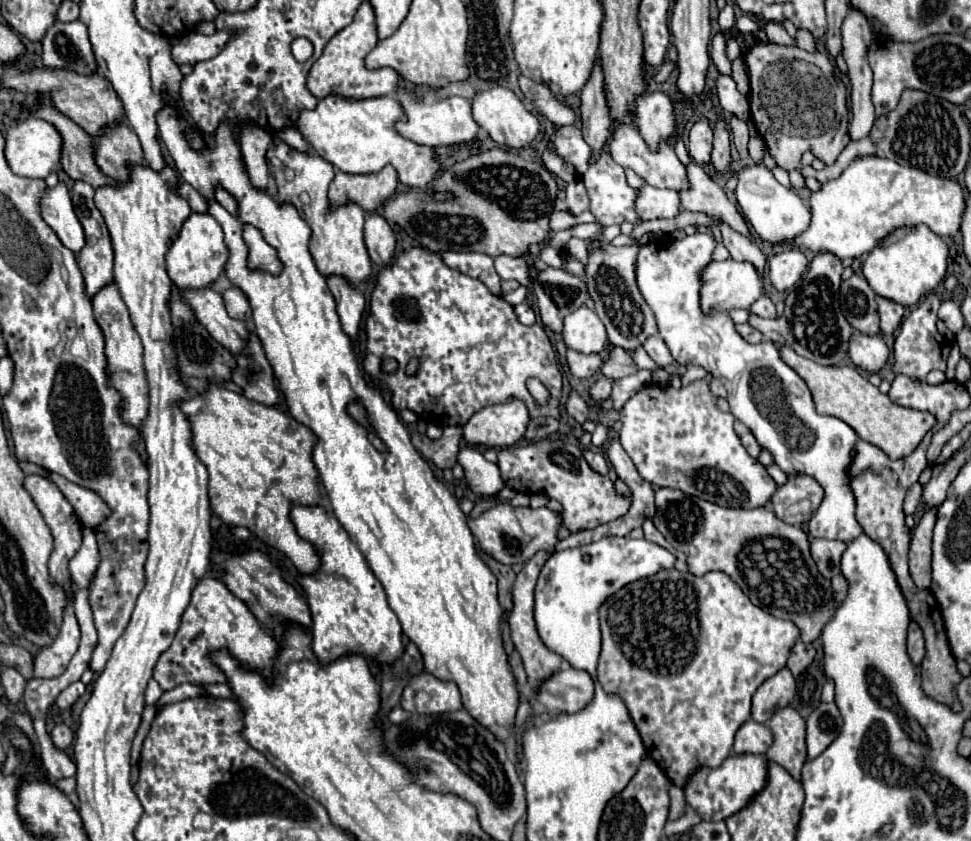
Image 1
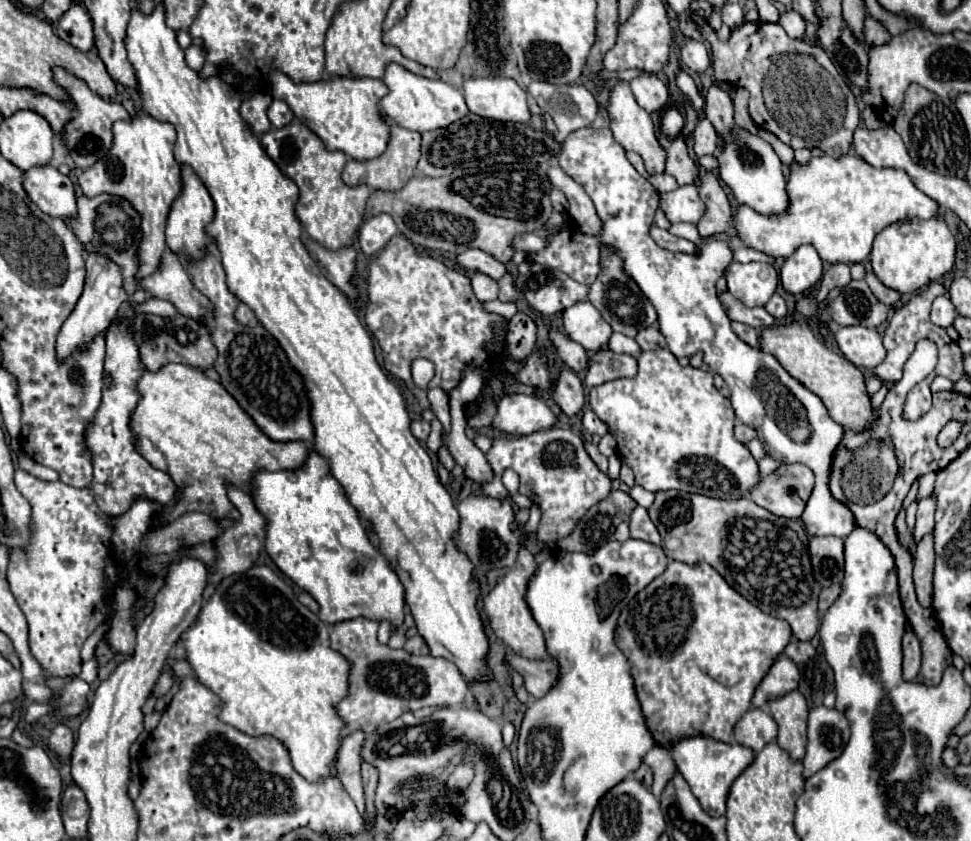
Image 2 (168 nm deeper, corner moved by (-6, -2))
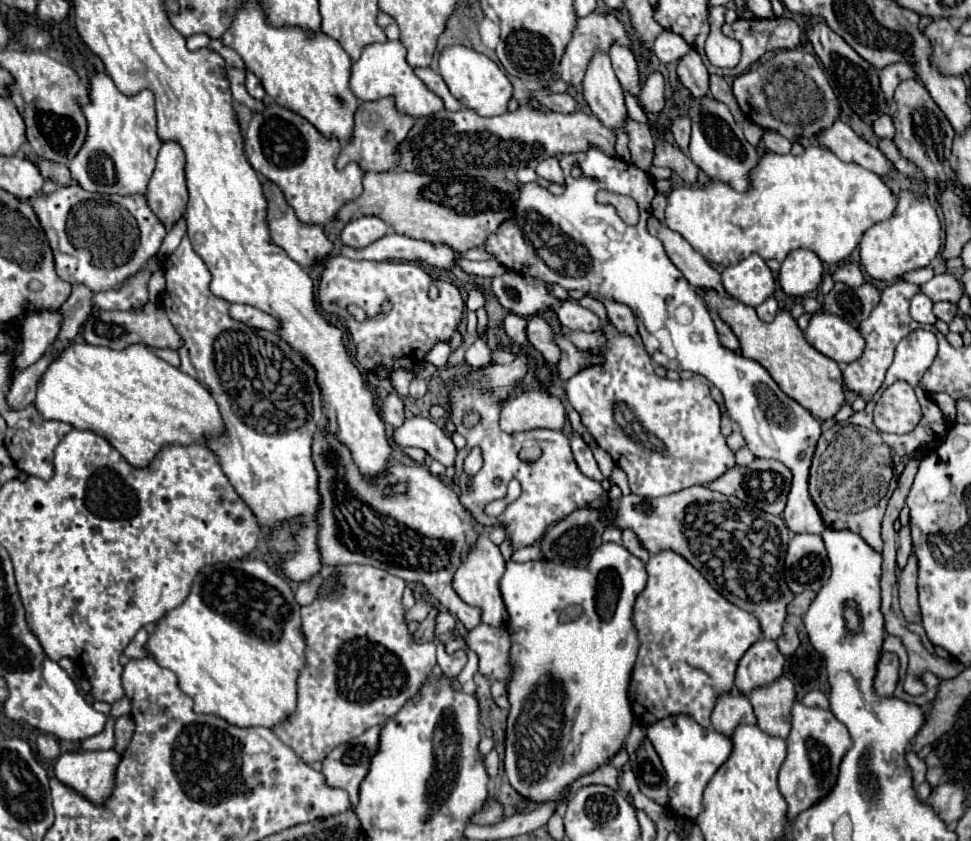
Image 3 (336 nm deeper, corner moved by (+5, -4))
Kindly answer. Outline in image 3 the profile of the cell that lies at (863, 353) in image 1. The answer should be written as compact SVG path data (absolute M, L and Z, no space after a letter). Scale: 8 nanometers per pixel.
M813 314L805 336L813 348L841 366L859 360L865 350L865 338L861 332L833 314Z

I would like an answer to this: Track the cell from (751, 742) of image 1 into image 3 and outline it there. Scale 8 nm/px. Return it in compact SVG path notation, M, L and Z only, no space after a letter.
M739 692L723 694L717 700L715 710L711 714L713 728L725 736L731 736L733 728L737 728L737 724L755 724L755 722L757 722L757 718L753 714L753 706L751 706L749 698Z

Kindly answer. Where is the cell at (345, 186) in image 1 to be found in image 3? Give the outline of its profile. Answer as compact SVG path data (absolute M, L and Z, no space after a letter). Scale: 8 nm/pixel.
M381 98L375 102L363 102L355 112L355 130L353 140L343 144L341 156L337 158L337 168L345 168L345 164L355 162L361 164L363 172L389 172L397 168L397 148L401 140L405 140L407 132L413 128L415 120L409 116L401 116L395 110L391 98Z

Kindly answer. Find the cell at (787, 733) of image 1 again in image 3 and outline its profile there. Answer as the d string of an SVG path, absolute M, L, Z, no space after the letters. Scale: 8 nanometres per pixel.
M781 676L773 684L753 690L749 700L757 716L757 726L765 734L785 740L791 730L791 708L795 704L793 682Z

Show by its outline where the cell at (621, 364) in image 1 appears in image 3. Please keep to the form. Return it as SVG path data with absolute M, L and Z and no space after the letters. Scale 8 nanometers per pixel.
M561 334L555 336L555 342L561 348L561 362L557 364L557 376L561 380L569 380L569 376L575 376L577 372L581 372L585 364L593 364L593 360L597 360L597 356L585 356L585 350L577 348L573 342L569 342Z

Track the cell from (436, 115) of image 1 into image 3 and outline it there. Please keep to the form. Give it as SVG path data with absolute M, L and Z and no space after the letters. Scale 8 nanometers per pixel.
M397 40L385 44L369 44L363 50L361 58L353 64L351 90L363 102L373 102L385 96L393 96L397 112L405 112L405 116L413 118L433 116L433 112L445 110L445 102L435 92L429 92L429 88L425 88L425 84L415 76L413 68L405 62L405 48Z

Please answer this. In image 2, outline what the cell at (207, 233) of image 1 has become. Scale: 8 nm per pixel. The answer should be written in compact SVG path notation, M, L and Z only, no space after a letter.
M182 164L180 176L182 176L182 190L172 202L166 220L166 244L170 250L176 250L176 254L180 254L182 260L202 258L204 248L212 246L212 240L208 238L208 234L204 234L204 226L212 220L212 198L190 166Z

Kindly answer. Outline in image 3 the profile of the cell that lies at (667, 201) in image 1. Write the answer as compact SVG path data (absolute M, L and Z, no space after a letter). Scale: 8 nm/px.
M809 146L801 156L765 154L751 172L751 184L753 188L745 194L737 194L723 182L711 182L703 188L675 188L667 198L665 224L679 232L707 260L713 260L719 266L737 264L753 252L757 252L763 260L775 258L783 262L785 256L797 248L815 252L825 264L839 264L851 256L865 230L889 218L897 208L897 196L875 172L857 164L847 164L827 148L819 146Z

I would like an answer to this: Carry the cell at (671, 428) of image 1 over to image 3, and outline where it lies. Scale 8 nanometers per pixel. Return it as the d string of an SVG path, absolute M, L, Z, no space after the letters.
M603 324L603 330L607 334L607 350L603 352L607 362L603 366L589 366L569 378L565 382L565 392L597 446L625 470L631 492L645 498L657 498L691 486L707 486L733 468L735 454L719 432L721 412L709 394L709 380L701 374L693 374L689 380L661 378L655 374L651 356L645 352L641 338L621 336L613 324Z

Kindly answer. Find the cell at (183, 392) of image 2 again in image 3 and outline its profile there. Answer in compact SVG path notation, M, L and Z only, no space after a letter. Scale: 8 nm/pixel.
M71 344L45 372L43 376L43 384L37 390L37 398L35 398L35 406L37 410L47 418L47 420L61 420L61 422L69 422L71 426L79 428L79 430L91 430L103 438L107 438L111 442L111 446L135 468L147 468L155 456L159 454L161 448L165 446L193 446L193 444L205 444L205 440L209 440L209 436L217 436L217 432L221 432L221 428L225 428L225 424L221 424L221 414L217 408L217 402L213 400L213 396L209 396L209 390L203 388L195 378L191 378L189 374L181 372L179 368L173 368L171 364L163 362L159 356L155 356L149 348L141 346L141 344L133 344L125 350L111 350L111 348L99 348L99 346L91 346L91 344Z

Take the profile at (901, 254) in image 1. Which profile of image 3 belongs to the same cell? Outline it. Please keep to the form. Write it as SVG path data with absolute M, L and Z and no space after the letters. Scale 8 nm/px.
M901 196L893 216L877 222L863 234L859 250L867 274L879 282L897 282L903 274L929 266L941 250L941 224L935 208L923 196Z

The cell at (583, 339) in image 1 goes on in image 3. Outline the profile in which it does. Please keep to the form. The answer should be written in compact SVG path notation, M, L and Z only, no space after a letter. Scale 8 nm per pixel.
M565 300L561 308L557 310L561 326L569 330L581 330L581 332L595 332L601 328L601 320L587 308L583 308L577 300Z

